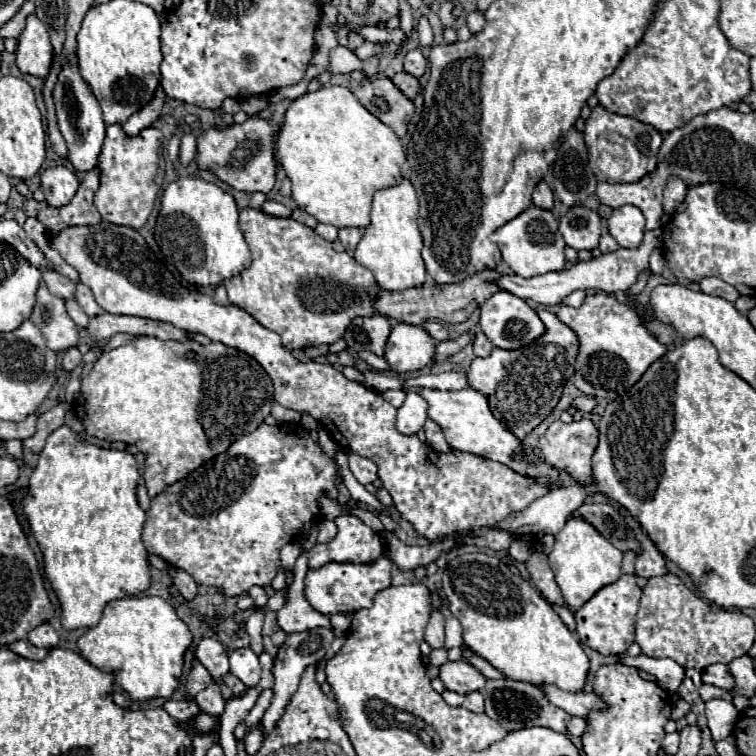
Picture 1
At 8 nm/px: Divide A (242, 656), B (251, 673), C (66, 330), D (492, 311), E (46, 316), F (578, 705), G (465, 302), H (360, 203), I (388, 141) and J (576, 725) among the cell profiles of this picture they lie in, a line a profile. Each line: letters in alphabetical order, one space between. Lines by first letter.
A B
C E
D
F
G
H I
J

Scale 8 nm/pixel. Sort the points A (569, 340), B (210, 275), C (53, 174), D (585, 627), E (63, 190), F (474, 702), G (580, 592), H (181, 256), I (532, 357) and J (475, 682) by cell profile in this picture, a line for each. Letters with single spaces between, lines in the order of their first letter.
A I
B H
C E
D
F
G
J

